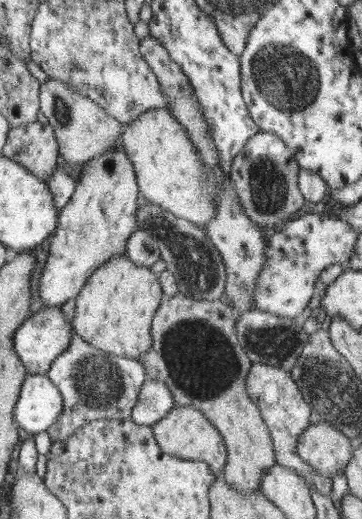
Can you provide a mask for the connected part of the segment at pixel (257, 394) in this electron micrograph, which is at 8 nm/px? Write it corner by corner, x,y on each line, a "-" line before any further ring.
254,362
250,368
250,374
246,376
246,389
248,389
250,399
258,405
261,414
264,415
275,445
277,463
284,467
292,467
292,470
304,477
306,484
316,489
318,493
330,495
331,479
316,473
298,454
298,441
300,441
300,435
306,431
306,427
309,427
312,409
306,403
305,396
291,371
278,366

